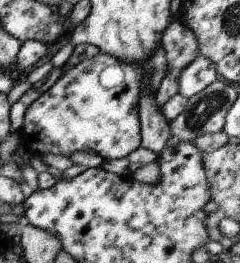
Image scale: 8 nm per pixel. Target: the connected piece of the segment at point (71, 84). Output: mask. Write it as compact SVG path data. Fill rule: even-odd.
M99 51L92 58L85 58L67 69L25 110L19 135L26 152L41 159L48 154L68 157L74 152L92 152L105 161L127 157L130 152L139 148L137 104L143 80L149 79L152 74L151 66L145 62L143 64L119 62L115 56Z

